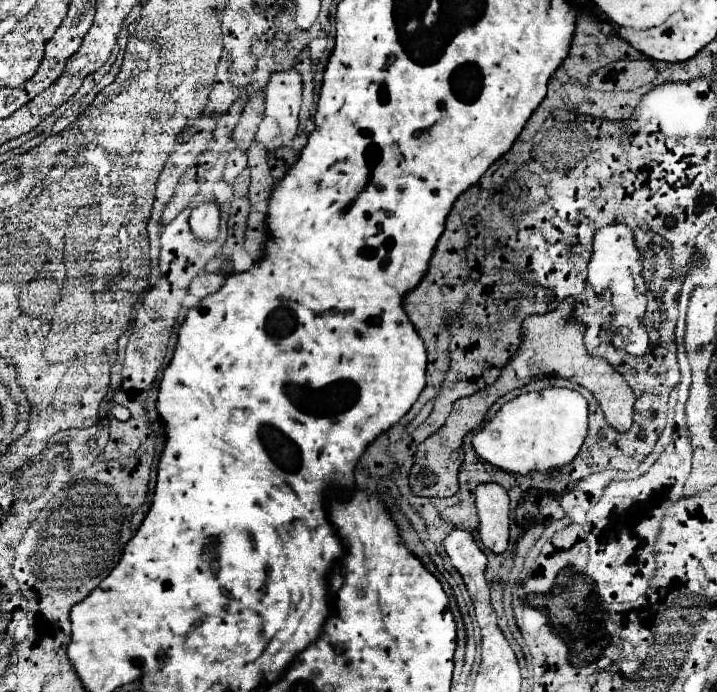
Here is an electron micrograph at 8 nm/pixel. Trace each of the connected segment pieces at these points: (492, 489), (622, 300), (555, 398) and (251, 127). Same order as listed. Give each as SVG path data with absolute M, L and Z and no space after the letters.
M482 484L474 494L480 516L480 540L494 554L502 554L508 546L510 498L500 484Z
M614 224L614 226L604 226L604 228L600 228L600 230L596 232L596 236L594 236L594 252L592 252L592 258L590 258L590 264L588 264L588 282L592 284L592 288L596 290L596 294L602 294L604 290L610 290L610 292L612 292L612 306L614 306L614 320L612 320L612 326L616 328L616 330L614 330L614 336L612 336L612 346L614 346L616 350L624 350L624 352L626 352L626 354L630 354L630 356L642 356L642 354L646 352L646 348L648 348L648 334L646 334L646 328L644 328L646 288L644 288L644 278L642 278L640 252L638 252L638 248L634 246L634 236L632 236L632 232L630 232L630 228L628 228L628 226L624 226L624 224Z
M568 388L526 392L506 402L500 412L472 438L474 450L504 472L528 476L530 472L554 474L568 466L580 452L588 434L588 402Z
M256 92L254 96L248 98L248 102L240 114L240 120L232 132L232 138L236 140L236 144L242 150L246 150L250 146L250 142L254 140L254 134L258 130L262 114L264 114L264 94Z

